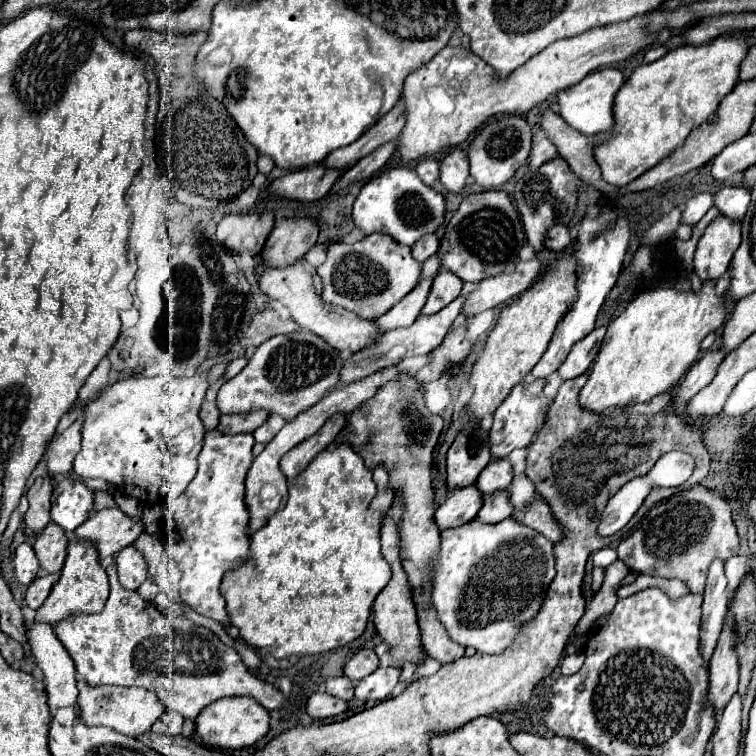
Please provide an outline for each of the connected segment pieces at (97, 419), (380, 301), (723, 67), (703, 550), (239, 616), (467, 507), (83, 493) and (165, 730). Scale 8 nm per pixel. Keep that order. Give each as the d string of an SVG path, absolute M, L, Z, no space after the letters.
M195 372L185 378L129 376L115 380L101 396L89 400L83 408L85 422L81 428L81 450L75 458L73 472L81 478L101 478L145 504L179 496L197 472L197 456L205 436L199 408L207 386L207 372Z
M371 234L359 242L333 242L327 250L327 260L317 268L323 282L321 298L329 304L355 312L363 320L375 320L391 310L419 282L421 264L411 256L411 248L403 246L387 234Z
M721 36L707 46L679 46L657 62L637 66L615 96L613 136L595 150L603 180L613 186L629 184L681 146L691 130L709 120L723 96L733 90L745 54L743 38Z
M697 484L653 506L639 522L639 528L617 546L617 554L633 572L679 578L691 592L701 594L713 558L727 560L739 554L739 536L731 518L731 506L717 492Z
M347 442L335 446L333 450L323 450L319 456L315 456L315 460L297 478L291 480L289 498L287 498L285 508L279 510L275 516L271 516L267 526L263 526L263 530L259 530L251 536L251 554L253 554L251 560L247 560L247 564L237 568L235 572L229 572L221 584L229 622L231 622L231 626L237 626L241 630L241 638L245 640L245 644L249 644L255 650L267 648L275 658L287 658L287 656L307 656L307 654L329 652L329 650L335 650L335 648L341 648L345 644L353 642L355 638L359 638L365 632L367 618L371 614L371 604L377 598L377 594L385 588L385 584L389 582L389 576L391 576L389 564L383 560L381 544L379 544L381 514L369 510L369 504L375 494L377 494L377 488L375 488L371 470L367 470L363 458Z
M469 484L467 488L455 488L453 494L437 508L435 522L439 530L457 528L469 520L473 520L483 504L483 494L477 484Z
M77 478L63 480L51 496L51 520L65 532L81 526L93 510L93 492Z
M165 710L157 722L153 724L153 732L157 734L167 734L167 736L179 736L181 734L181 726L183 726L183 718L177 714L177 712L171 712L171 710Z

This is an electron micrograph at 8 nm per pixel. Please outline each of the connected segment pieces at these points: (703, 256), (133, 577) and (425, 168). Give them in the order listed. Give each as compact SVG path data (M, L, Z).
M717 216L703 232L695 250L695 272L701 280L717 280L725 274L741 242L741 220Z
M125 546L117 558L119 584L127 590L137 590L147 578L147 562L133 546Z
M425 158L425 160L421 160L421 162L417 164L417 174L419 174L419 178L421 178L427 186L431 186L431 184L439 178L439 164L437 164L437 160L435 160L435 158Z

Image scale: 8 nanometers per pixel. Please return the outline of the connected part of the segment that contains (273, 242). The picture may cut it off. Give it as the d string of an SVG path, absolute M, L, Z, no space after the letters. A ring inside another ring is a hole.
M283 218L271 230L261 256L267 266L289 266L315 246L317 234L319 226L313 218Z

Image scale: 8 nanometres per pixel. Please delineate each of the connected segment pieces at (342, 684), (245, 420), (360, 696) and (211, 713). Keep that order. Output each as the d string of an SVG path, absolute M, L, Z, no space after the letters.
M339 676L339 678L329 678L323 686L323 690L335 698L341 698L345 702L349 702L353 698L353 682L347 676Z
M251 410L243 414L223 414L219 418L217 430L223 434L241 434L241 432L253 432L267 420L267 410Z
M377 668L373 674L365 676L355 686L355 698L361 702L381 702L385 700L393 686L399 682L399 668Z
M251 696L221 698L209 704L195 720L195 738L199 738L205 746L217 750L239 750L253 746L267 732L269 732L269 712L257 700L251 700Z

